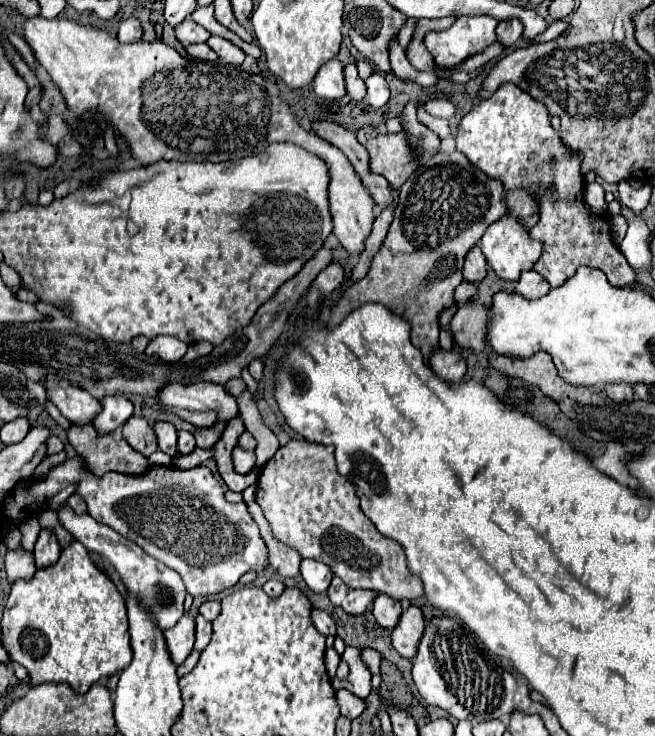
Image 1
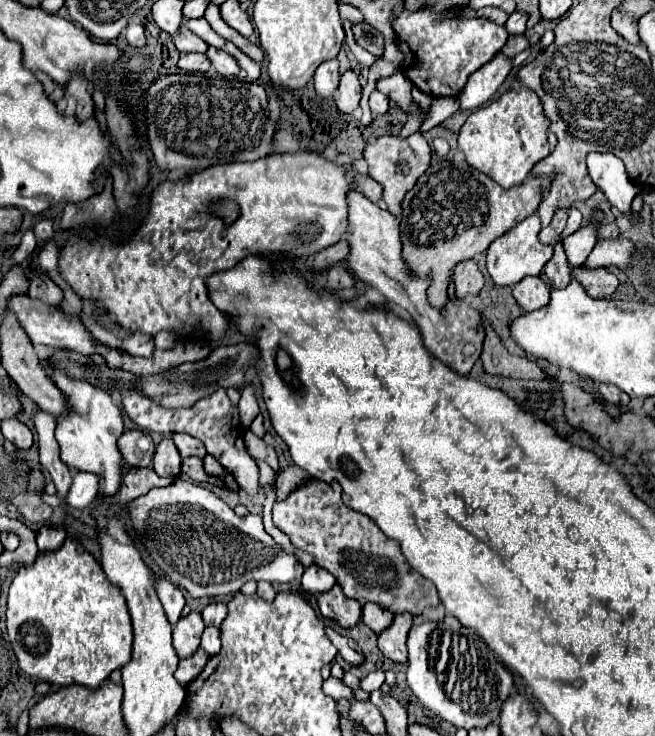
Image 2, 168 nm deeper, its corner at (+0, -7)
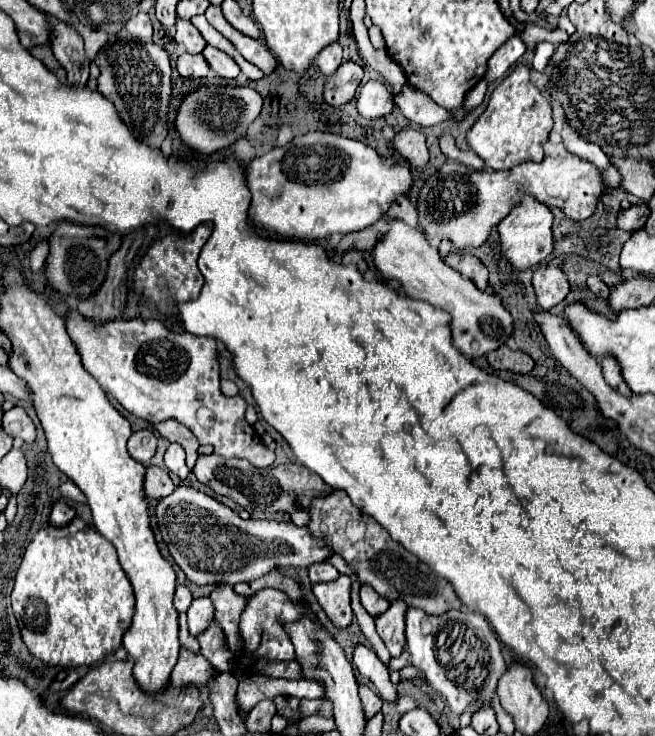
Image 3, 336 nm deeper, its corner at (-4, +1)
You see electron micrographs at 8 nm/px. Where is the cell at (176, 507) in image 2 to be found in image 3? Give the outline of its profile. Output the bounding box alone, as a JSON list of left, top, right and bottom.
[156,486,334,586]

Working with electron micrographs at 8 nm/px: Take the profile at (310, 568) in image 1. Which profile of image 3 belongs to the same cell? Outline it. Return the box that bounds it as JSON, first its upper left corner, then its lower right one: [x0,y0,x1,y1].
[310,562,340,584]

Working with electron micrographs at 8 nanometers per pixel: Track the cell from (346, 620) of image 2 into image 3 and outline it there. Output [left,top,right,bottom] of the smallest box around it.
[312,576,354,628]

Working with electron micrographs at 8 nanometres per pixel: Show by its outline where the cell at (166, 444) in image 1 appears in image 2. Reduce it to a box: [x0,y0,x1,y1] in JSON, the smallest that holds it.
[154,438,180,476]

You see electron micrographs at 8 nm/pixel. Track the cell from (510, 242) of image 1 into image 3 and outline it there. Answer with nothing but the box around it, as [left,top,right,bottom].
[498,194,554,270]

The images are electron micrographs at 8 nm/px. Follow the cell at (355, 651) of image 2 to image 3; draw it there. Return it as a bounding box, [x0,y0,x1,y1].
[354,646,396,702]

